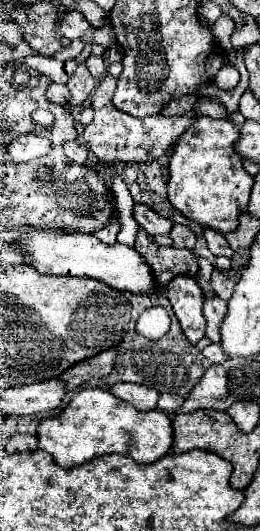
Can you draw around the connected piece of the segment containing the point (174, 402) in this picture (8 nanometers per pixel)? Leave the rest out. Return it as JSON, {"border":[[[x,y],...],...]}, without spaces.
{"border":[[[162,395],[162,397],[160,397],[160,401],[158,401],[158,409],[160,409],[160,411],[166,411],[166,413],[170,413],[170,415],[174,415],[174,413],[182,407],[182,403],[184,403],[184,399],[182,399],[182,397]]]}

